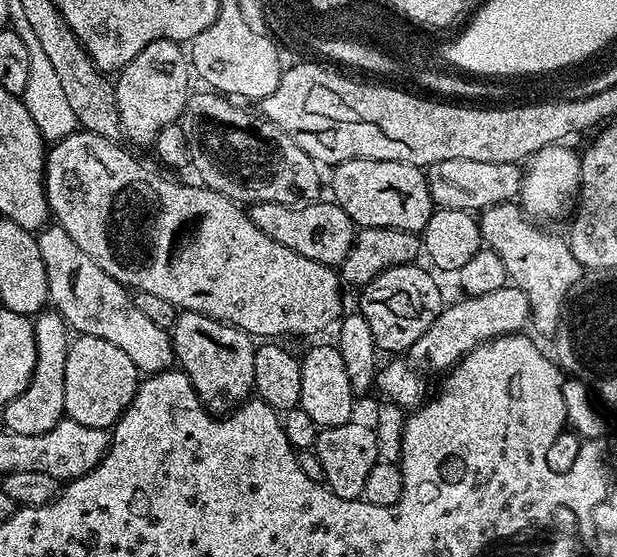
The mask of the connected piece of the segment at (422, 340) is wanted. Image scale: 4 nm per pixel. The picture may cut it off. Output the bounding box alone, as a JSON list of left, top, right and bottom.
[406,283,532,374]

